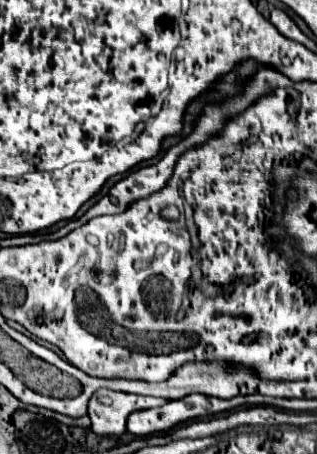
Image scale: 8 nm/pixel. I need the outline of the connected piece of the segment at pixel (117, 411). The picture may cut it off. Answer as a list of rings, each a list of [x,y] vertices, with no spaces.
[[[98,389],[88,401],[88,417],[96,435],[122,435],[130,413],[150,407],[160,407],[168,399],[142,397],[112,389]]]

